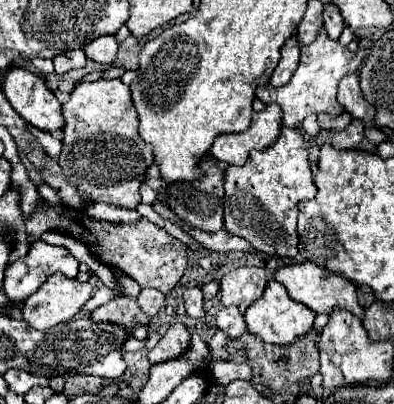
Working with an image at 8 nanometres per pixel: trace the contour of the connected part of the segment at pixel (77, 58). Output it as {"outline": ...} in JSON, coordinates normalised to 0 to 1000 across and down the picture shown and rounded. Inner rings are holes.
{"outline":[[[193,121],[193,126],[157,131],[157,136],[137,141],[132,156],[137,156],[137,176],[142,176],[142,181],[168,181],[168,176],[178,176],[178,171],[213,166],[213,161],[218,161],[218,141],[213,141],[213,126],[208,126],[208,121]]]}

